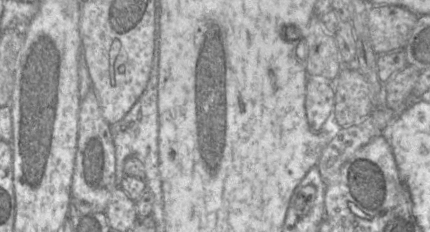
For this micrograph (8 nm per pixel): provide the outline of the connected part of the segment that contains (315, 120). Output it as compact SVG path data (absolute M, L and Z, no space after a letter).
M308 77L306 83L305 112L313 131L322 129L334 111L333 83L323 79Z

